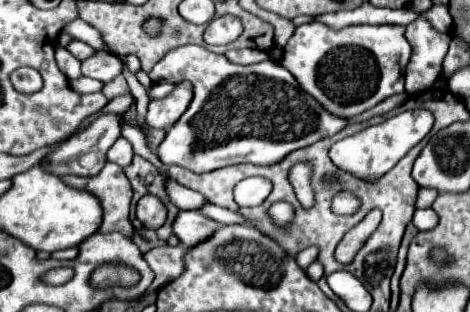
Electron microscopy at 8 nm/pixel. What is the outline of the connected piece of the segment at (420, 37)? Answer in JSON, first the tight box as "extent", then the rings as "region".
{"extent":[404,18,452,96],"region":[[[418,18],[406,27],[405,37],[412,46],[412,56],[404,72],[406,92],[414,96],[430,90],[438,80],[452,36],[436,32],[425,18]]]}

